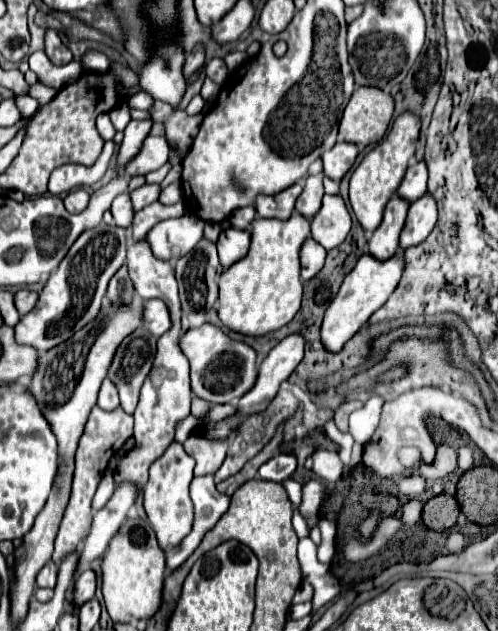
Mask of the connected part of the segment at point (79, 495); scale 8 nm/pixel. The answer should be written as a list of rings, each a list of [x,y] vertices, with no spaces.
[[[94,407],[90,413],[90,419],[86,423],[84,435],[80,437],[80,445],[76,451],[76,471],[74,471],[74,483],[72,483],[72,495],[68,501],[68,507],[64,511],[64,519],[60,523],[58,535],[56,535],[56,549],[52,555],[52,561],[58,563],[64,555],[68,555],[70,551],[74,551],[80,541],[84,541],[90,523],[92,523],[92,497],[96,493],[96,487],[104,475],[104,469],[110,461],[110,457],[122,449],[122,445],[132,437],[132,415],[124,413],[122,407],[118,407],[116,411],[102,411],[100,407]]]

